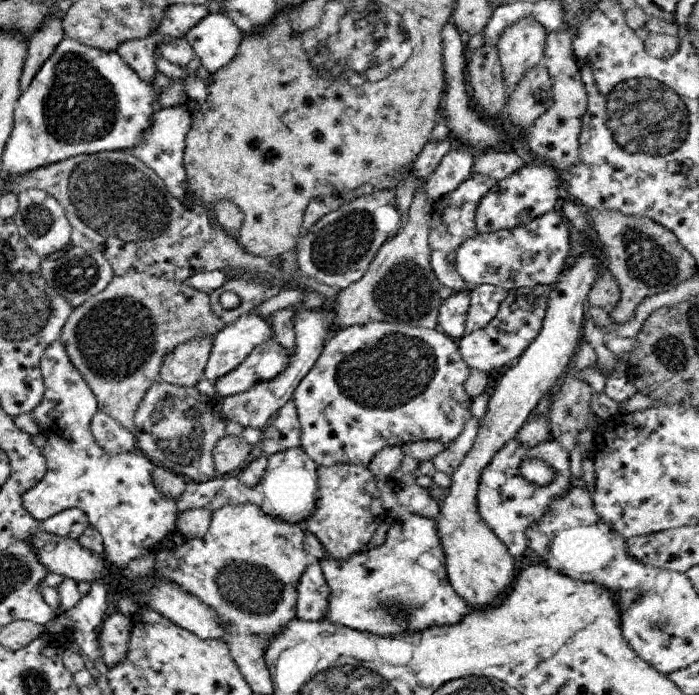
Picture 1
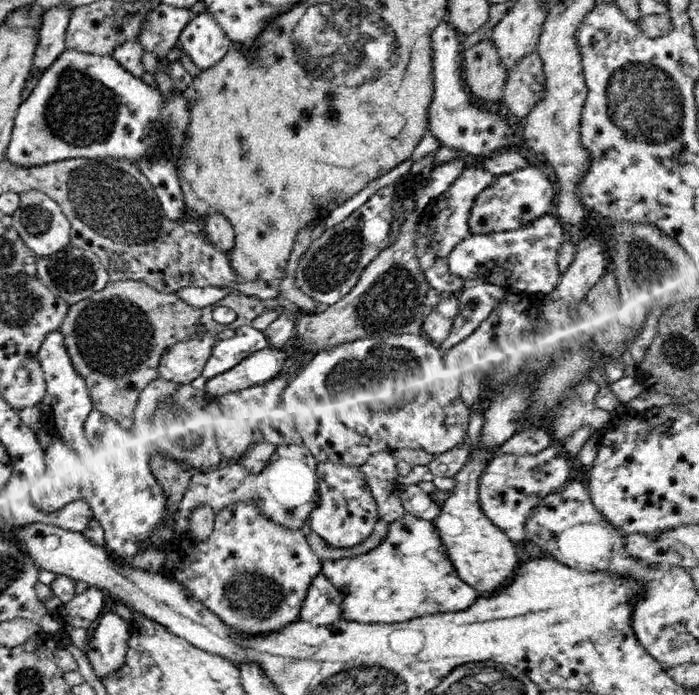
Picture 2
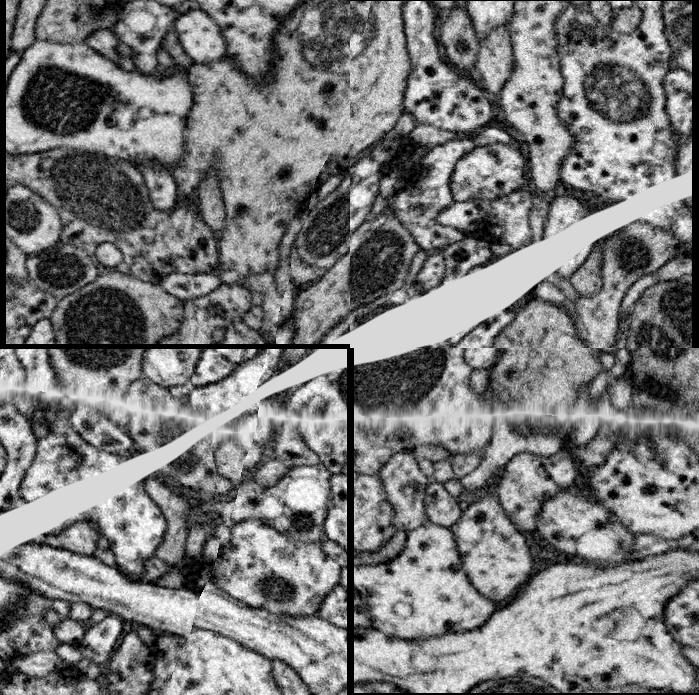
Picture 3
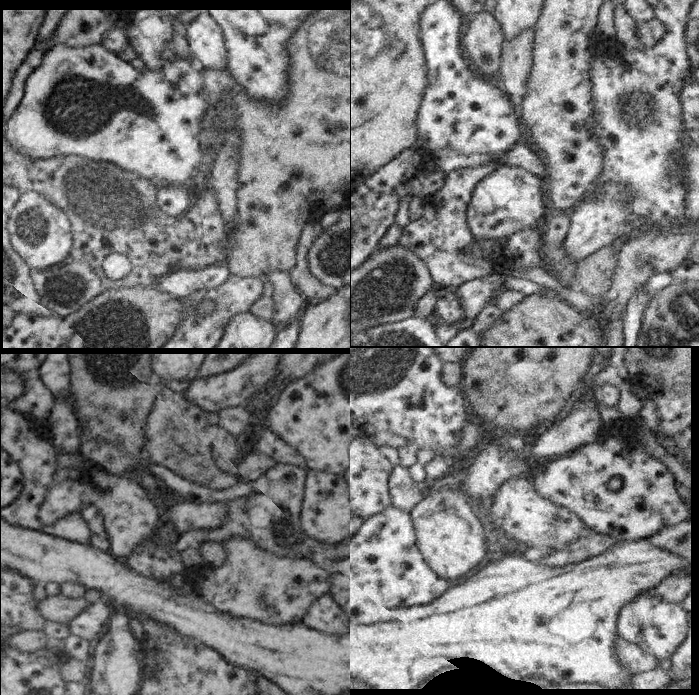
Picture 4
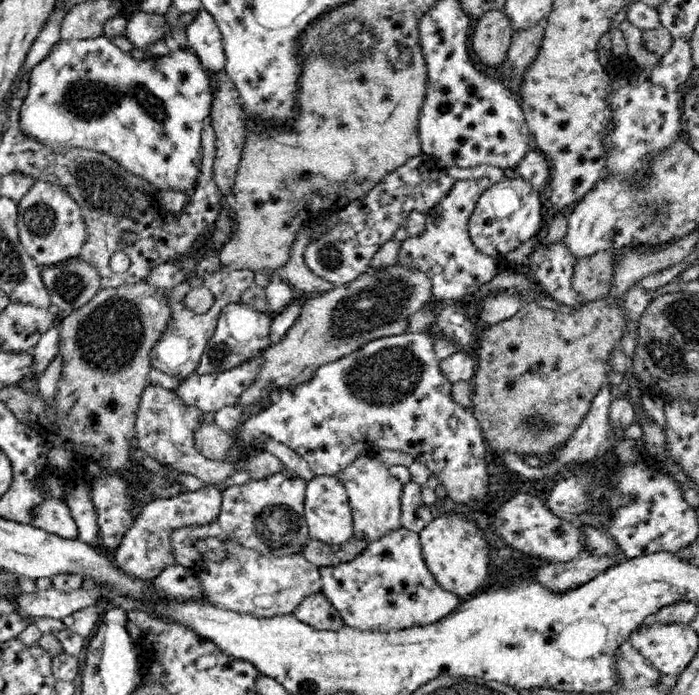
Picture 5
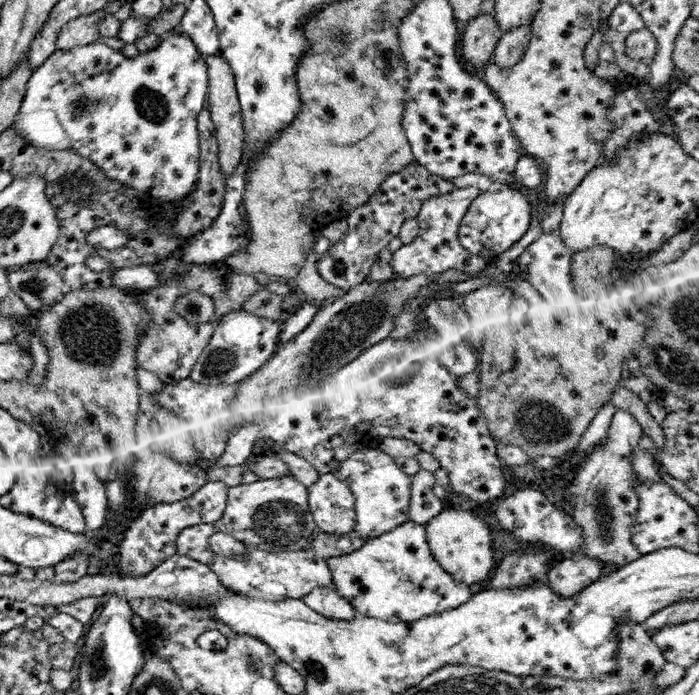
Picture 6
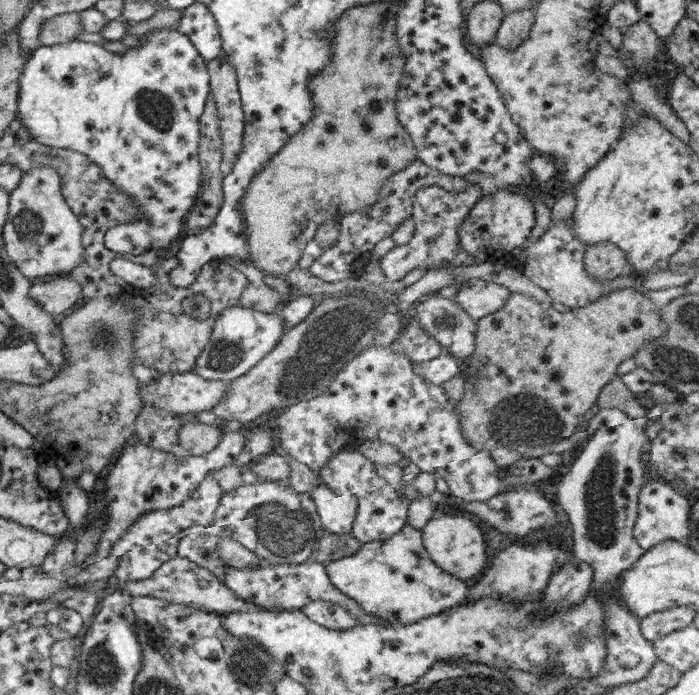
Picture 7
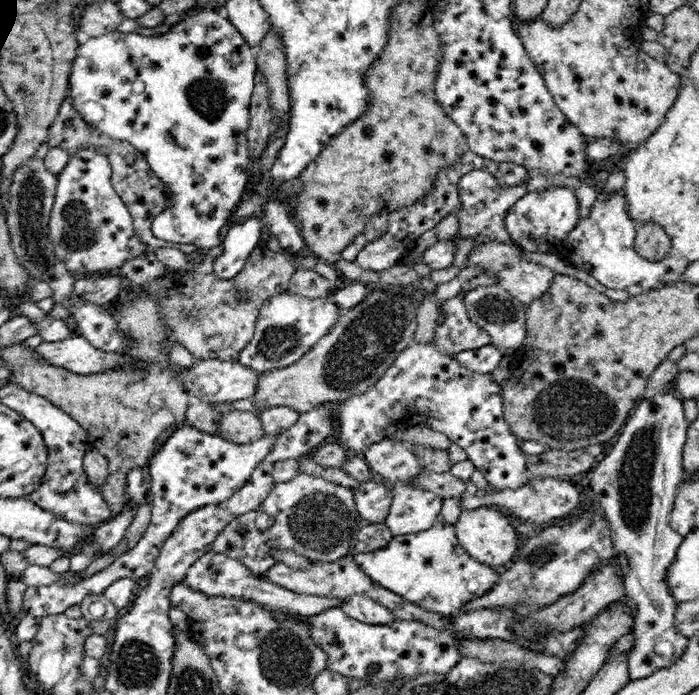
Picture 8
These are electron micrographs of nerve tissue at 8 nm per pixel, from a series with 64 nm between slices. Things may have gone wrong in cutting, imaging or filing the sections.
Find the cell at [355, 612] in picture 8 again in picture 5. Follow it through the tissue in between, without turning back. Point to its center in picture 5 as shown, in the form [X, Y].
[317, 612]

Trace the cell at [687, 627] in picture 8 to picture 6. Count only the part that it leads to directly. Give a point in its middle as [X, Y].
[681, 612]

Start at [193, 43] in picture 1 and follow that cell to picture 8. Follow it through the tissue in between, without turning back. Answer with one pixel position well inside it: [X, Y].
[246, 12]

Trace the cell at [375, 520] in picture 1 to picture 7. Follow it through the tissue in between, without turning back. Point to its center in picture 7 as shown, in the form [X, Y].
[336, 505]

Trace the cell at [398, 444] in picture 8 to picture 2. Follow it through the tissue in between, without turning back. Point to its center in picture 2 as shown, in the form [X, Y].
[381, 473]

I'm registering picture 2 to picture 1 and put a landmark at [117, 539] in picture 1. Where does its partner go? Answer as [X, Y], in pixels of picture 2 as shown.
[119, 536]

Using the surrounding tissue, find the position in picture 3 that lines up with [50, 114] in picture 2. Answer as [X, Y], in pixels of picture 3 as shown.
[27, 106]

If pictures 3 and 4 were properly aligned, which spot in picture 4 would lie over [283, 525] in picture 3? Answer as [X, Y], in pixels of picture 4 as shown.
[272, 534]

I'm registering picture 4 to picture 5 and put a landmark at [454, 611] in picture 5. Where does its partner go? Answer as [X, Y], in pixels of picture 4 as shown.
[443, 591]

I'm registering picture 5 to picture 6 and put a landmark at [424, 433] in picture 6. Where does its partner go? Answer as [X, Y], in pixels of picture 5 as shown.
[413, 444]

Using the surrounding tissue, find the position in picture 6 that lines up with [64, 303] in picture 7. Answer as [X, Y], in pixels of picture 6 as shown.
[42, 297]

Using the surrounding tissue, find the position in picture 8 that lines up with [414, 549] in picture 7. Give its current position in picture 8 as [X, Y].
[450, 540]

